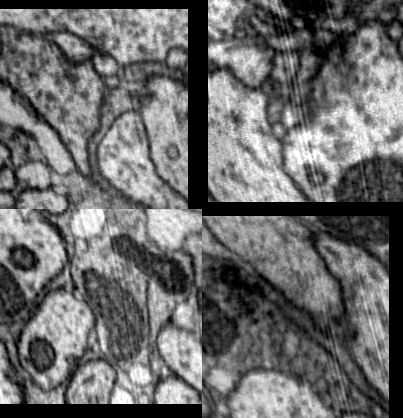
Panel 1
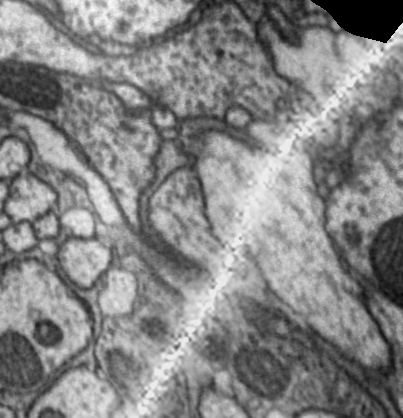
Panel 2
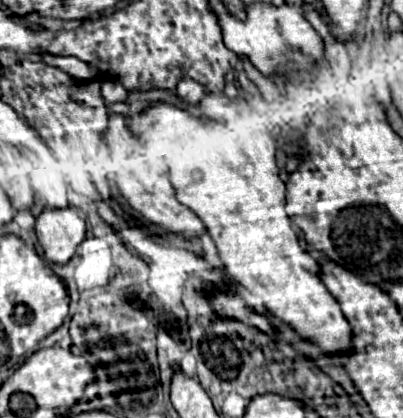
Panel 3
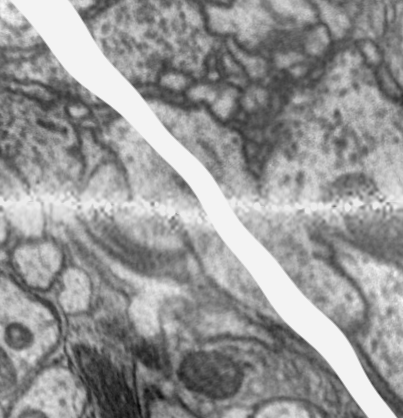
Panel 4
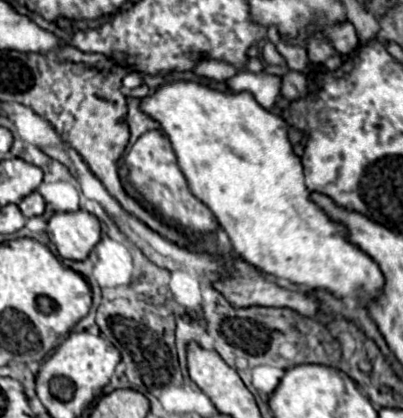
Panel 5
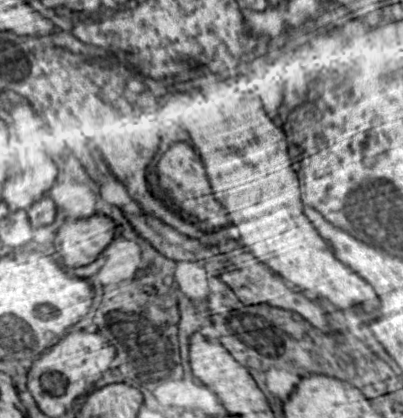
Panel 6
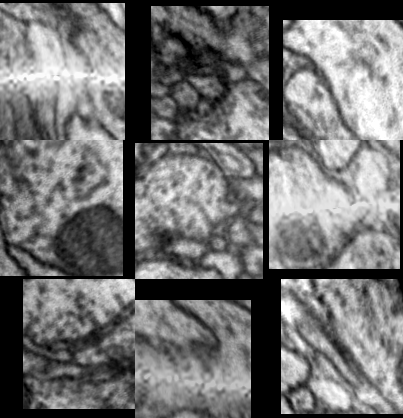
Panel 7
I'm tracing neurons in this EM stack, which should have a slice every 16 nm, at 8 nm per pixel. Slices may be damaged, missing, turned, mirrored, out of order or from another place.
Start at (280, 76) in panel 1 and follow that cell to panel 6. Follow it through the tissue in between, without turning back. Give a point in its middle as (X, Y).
(295, 91)

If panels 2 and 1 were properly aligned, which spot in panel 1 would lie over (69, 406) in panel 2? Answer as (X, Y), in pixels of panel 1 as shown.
(54, 332)

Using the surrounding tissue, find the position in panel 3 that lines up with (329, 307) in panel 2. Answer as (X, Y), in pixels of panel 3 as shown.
(286, 287)

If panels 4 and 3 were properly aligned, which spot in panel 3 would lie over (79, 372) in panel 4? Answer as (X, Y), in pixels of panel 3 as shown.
(82, 352)

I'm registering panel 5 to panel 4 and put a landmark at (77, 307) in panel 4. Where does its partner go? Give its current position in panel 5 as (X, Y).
(115, 281)

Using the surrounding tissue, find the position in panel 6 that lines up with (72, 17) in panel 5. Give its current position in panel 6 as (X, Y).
(72, 6)

